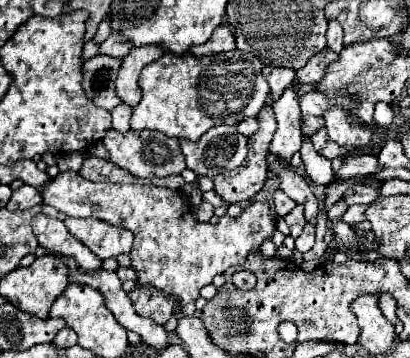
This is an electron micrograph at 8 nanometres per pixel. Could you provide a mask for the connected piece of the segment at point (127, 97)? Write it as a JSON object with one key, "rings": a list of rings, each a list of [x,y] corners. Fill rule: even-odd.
{"rings":[[[139,47],[139,49],[131,49],[131,53],[123,59],[121,63],[121,69],[119,69],[119,75],[115,79],[115,91],[121,99],[121,103],[129,105],[131,109],[137,107],[139,99],[141,99],[141,89],[137,85],[137,79],[139,79],[139,73],[141,69],[159,59],[163,55],[163,51],[159,47]]]}

